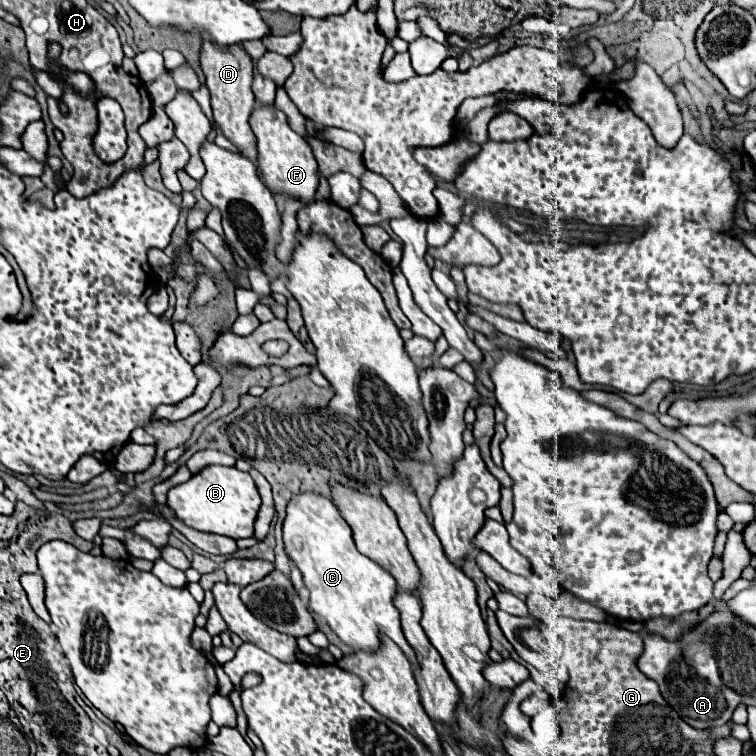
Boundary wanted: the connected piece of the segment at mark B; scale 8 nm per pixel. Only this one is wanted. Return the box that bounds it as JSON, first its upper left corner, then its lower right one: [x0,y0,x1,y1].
[167,466,261,540]

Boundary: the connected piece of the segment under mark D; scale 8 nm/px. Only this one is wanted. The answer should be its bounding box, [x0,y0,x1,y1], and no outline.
[201,36,257,162]

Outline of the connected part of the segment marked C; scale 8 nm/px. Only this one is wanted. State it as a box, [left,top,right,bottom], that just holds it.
[283,494,415,662]

